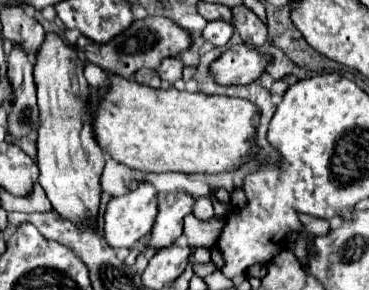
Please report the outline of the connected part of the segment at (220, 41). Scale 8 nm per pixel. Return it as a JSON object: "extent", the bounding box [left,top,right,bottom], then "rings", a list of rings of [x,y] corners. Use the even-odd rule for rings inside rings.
{"extent":[202,20,234,46],"rings":[[[214,20],[214,22],[208,22],[208,26],[202,32],[202,38],[214,46],[226,46],[232,36],[232,30],[234,30],[232,24],[226,24],[222,20]]]}

